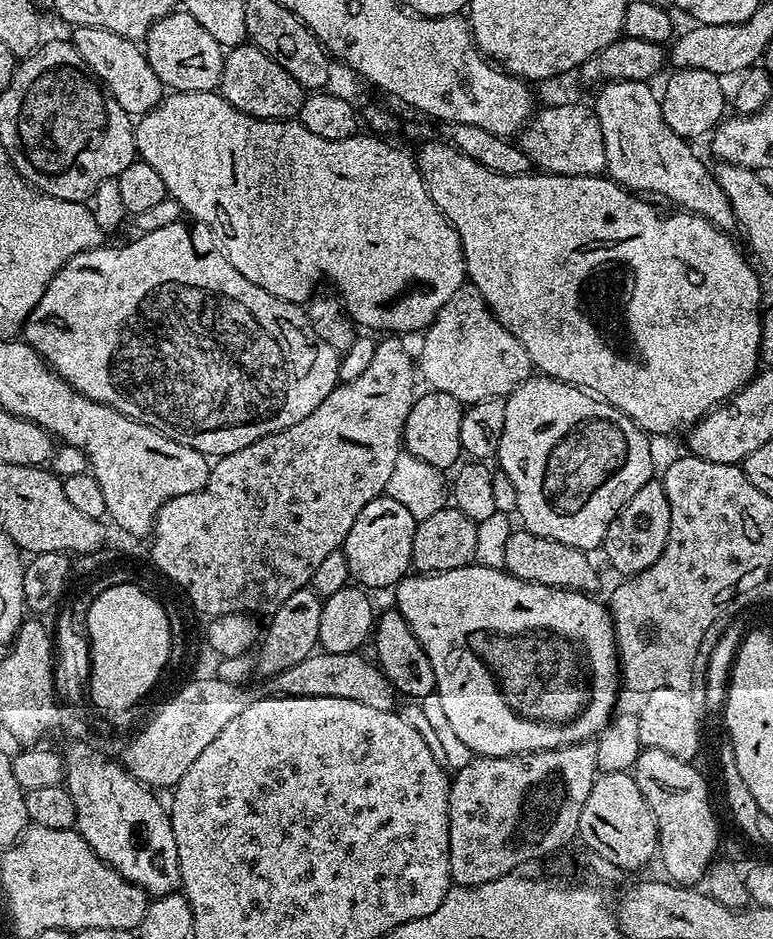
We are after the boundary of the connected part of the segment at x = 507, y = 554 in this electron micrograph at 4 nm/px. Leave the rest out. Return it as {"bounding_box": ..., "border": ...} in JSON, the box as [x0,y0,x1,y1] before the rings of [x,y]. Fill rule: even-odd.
{"bounding_box":[503,530,596,592],"border":[[[519,530],[504,544],[503,567],[511,576],[551,588],[571,588],[573,592],[588,592],[596,584],[596,568],[587,551],[554,538],[542,538],[527,530]]]}

